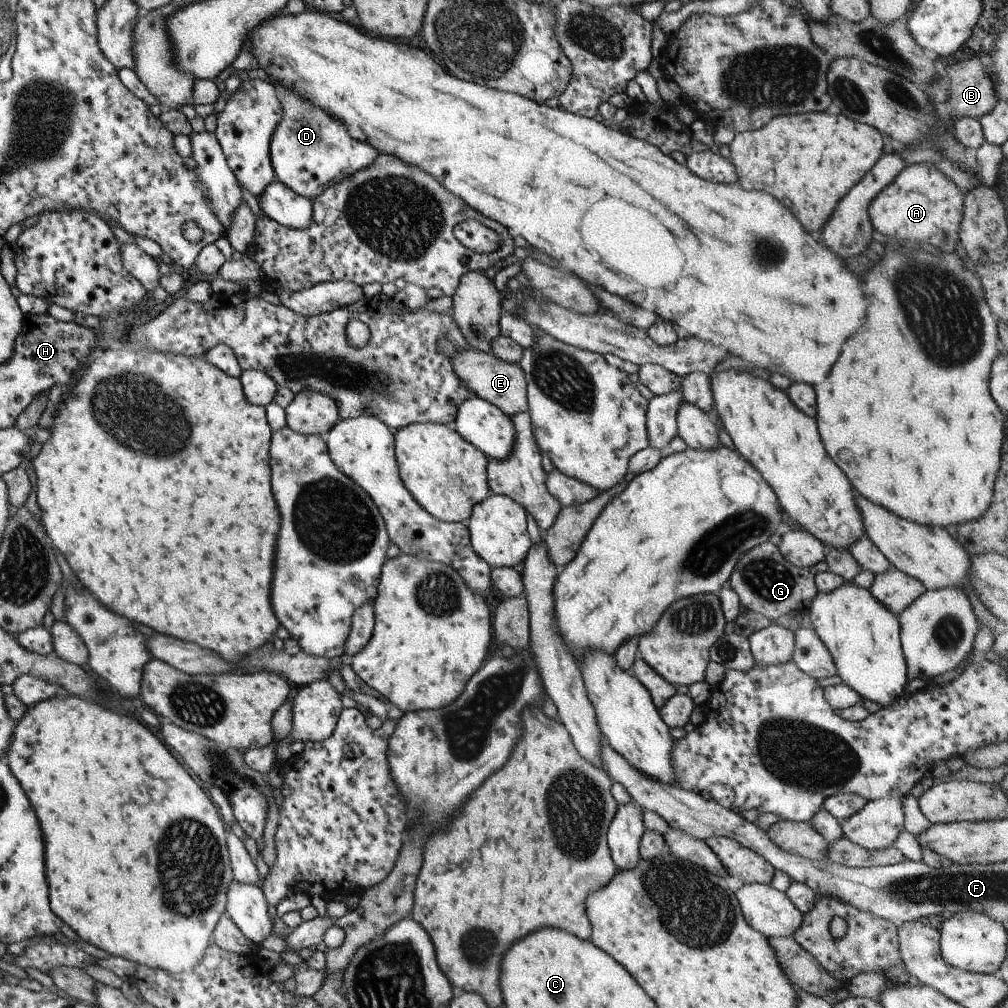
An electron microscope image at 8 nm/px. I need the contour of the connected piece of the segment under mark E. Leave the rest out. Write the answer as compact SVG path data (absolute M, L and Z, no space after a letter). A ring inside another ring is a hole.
M470 348L455 354L450 363L455 376L478 398L497 406L497 410L509 417L519 412L527 412L527 382L518 363L502 362L493 354Z

